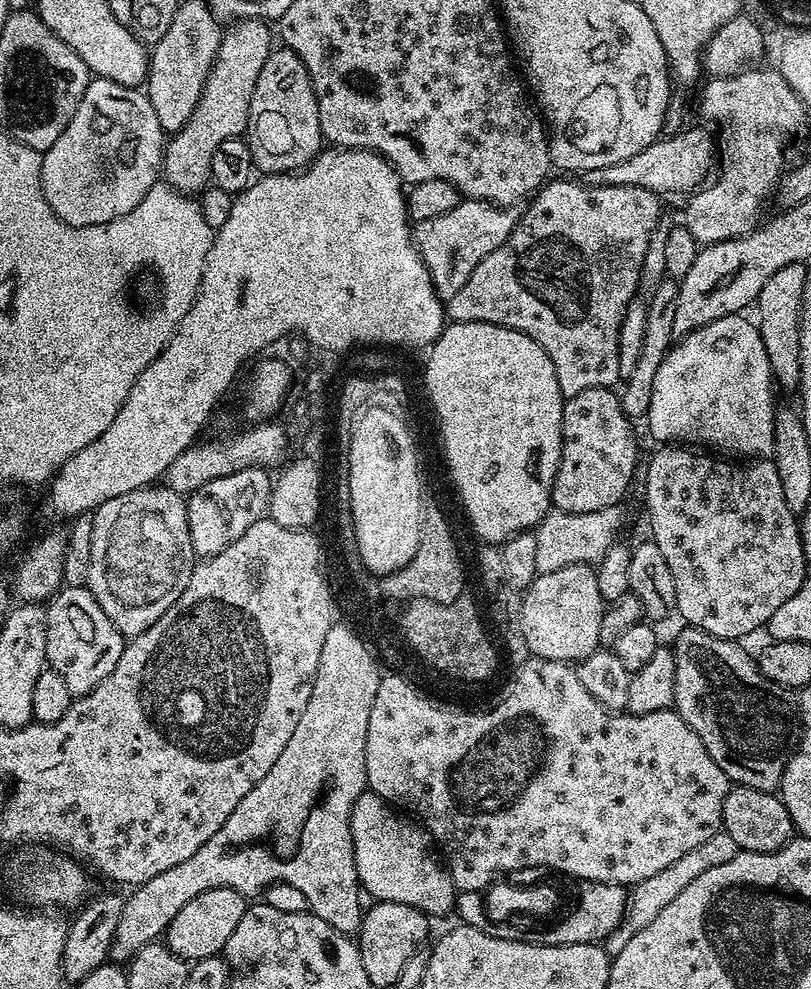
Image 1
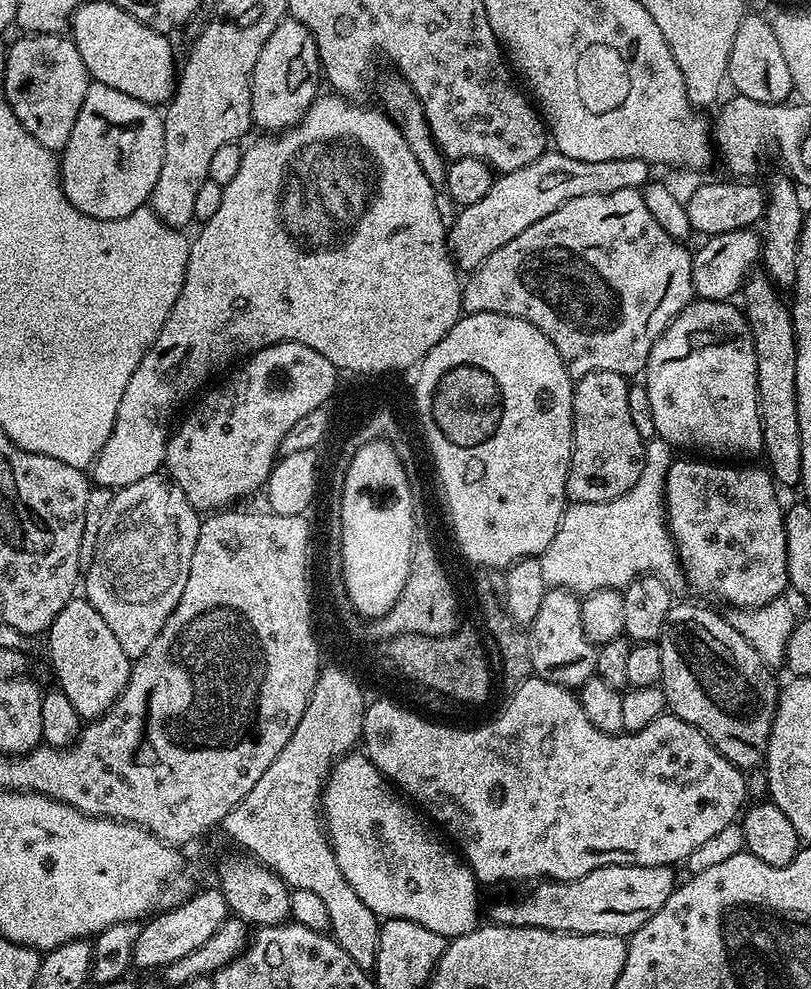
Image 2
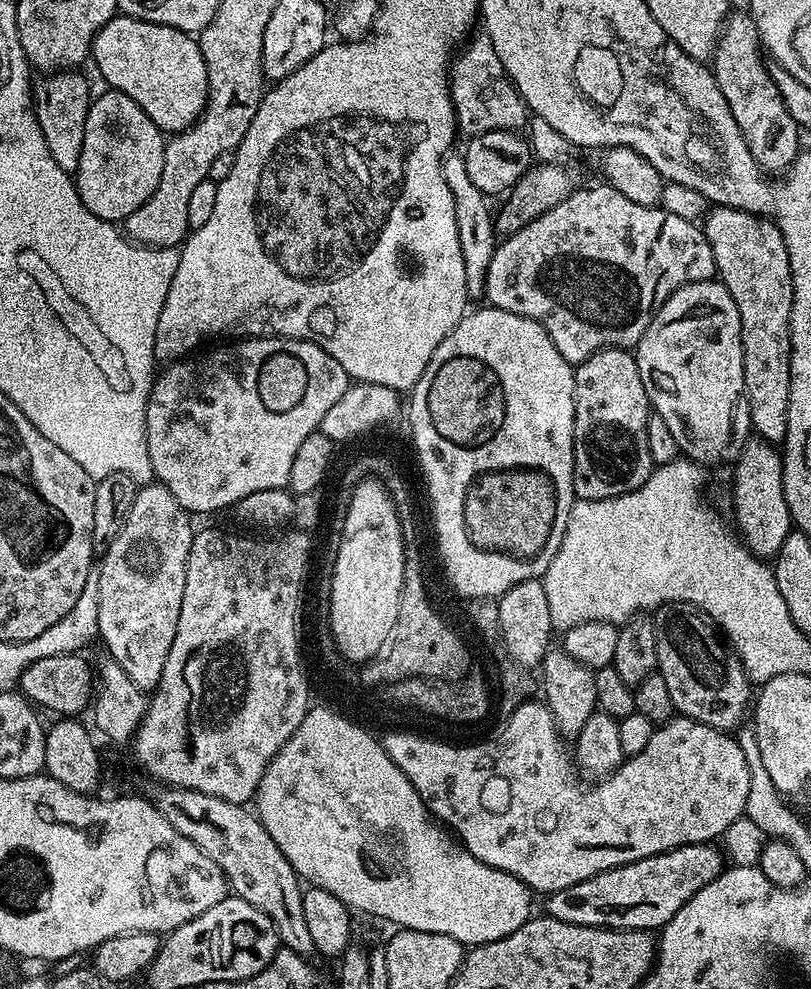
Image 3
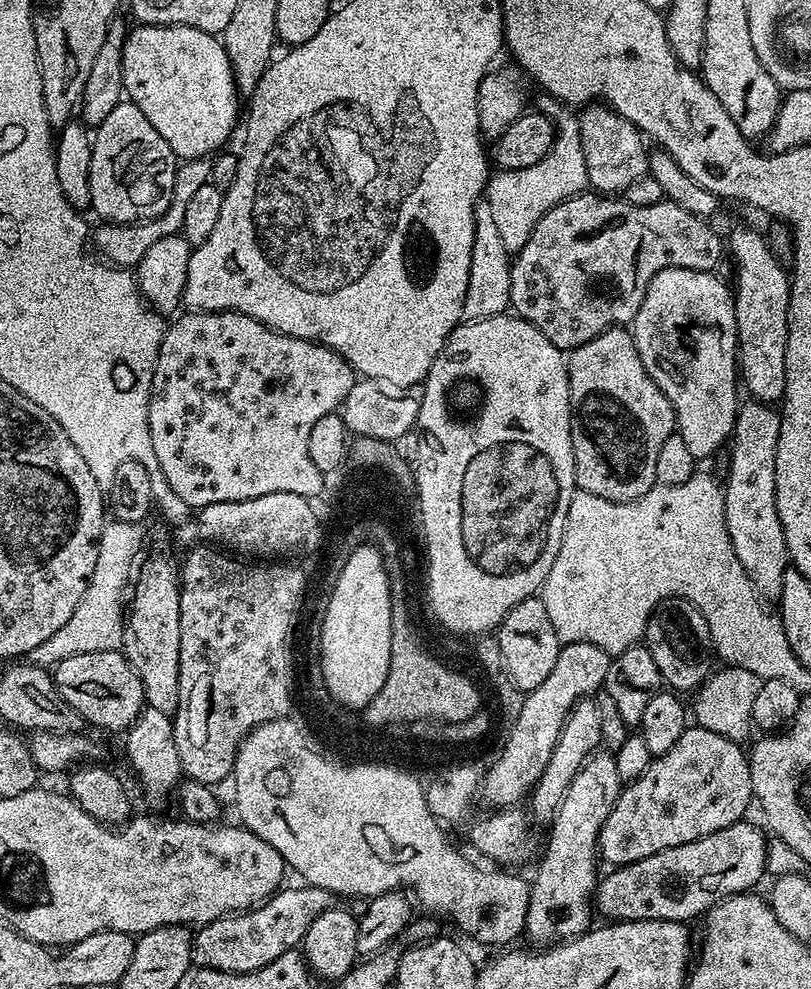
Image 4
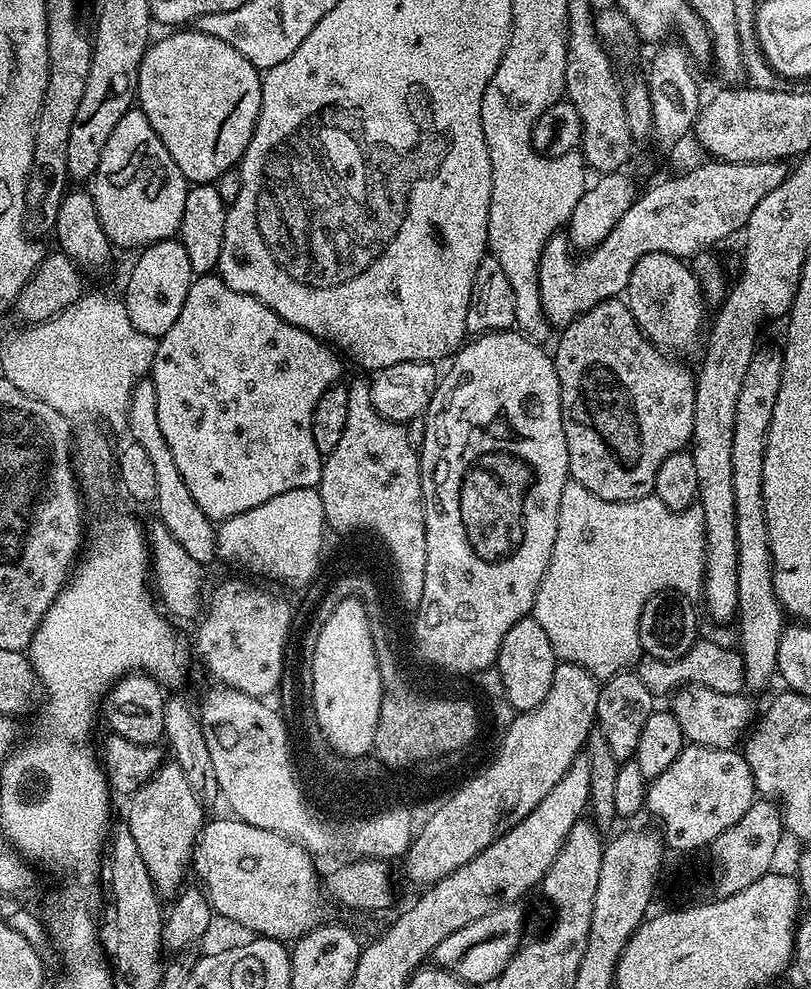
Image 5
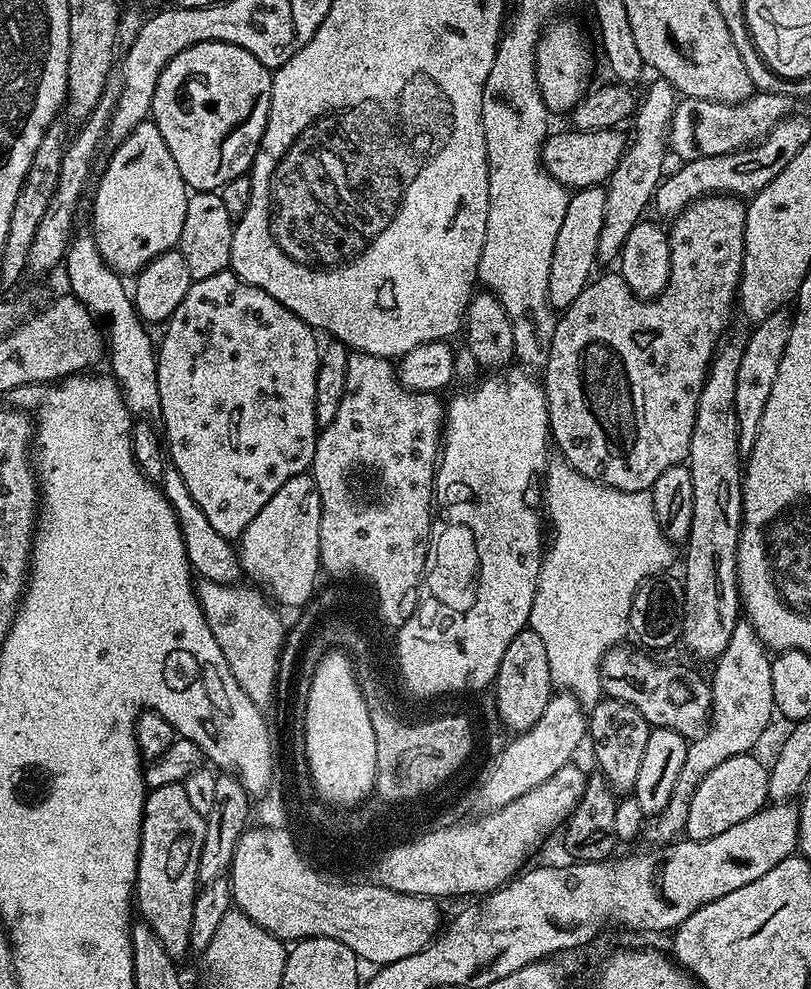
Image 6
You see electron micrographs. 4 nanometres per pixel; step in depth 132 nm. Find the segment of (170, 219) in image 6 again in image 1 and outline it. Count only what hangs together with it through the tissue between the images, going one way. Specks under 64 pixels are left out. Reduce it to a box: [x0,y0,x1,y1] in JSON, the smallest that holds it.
[41,78,166,228]

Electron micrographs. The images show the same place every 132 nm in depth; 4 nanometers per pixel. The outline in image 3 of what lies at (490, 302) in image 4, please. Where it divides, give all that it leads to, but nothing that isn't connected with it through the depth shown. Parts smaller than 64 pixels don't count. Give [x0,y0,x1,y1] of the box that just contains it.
[442,154,498,301]

